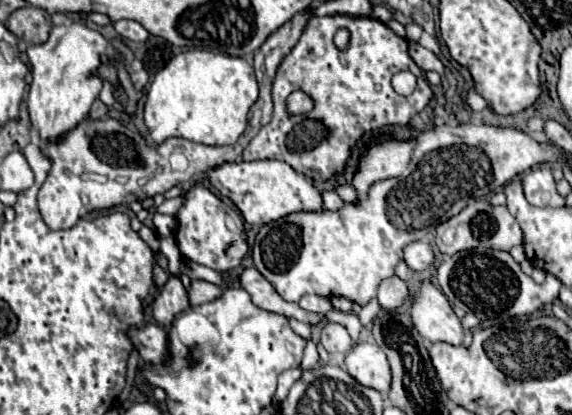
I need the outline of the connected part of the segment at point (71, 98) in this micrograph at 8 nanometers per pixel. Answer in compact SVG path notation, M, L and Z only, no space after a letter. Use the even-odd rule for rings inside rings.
M67 22L53 26L47 42L27 48L33 82L25 104L31 126L37 130L41 142L57 144L67 132L77 128L89 116L89 108L103 86L99 78L89 74L101 64L99 56L105 52L107 44L109 42L99 32L89 30L85 24Z

